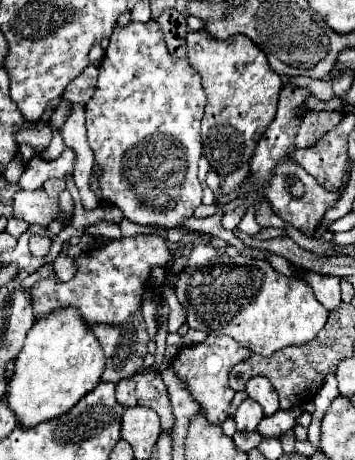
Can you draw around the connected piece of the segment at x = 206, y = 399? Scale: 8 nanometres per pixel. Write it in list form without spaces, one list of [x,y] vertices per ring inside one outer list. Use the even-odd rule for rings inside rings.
[[[210,335],[198,345],[182,347],[180,353],[174,357],[172,365],[174,365],[176,373],[186,381],[192,395],[200,403],[200,407],[206,411],[206,419],[210,423],[222,425],[226,421],[230,401],[234,397],[234,391],[228,385],[228,375],[230,375],[234,365],[238,365],[240,361],[246,361],[250,355],[252,353],[246,347],[242,347],[240,343],[236,343],[234,339],[230,339],[226,335],[222,335],[222,337],[212,337]]]

